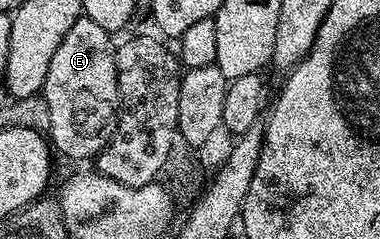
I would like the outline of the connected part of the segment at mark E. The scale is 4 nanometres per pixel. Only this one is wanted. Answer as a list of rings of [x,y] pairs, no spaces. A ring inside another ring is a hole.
[[[86,16],[77,19],[65,32],[65,40],[49,64],[49,76],[41,91],[49,106],[49,142],[67,158],[99,157],[113,136],[119,119],[119,85],[115,63],[116,43],[101,24],[93,24]]]

